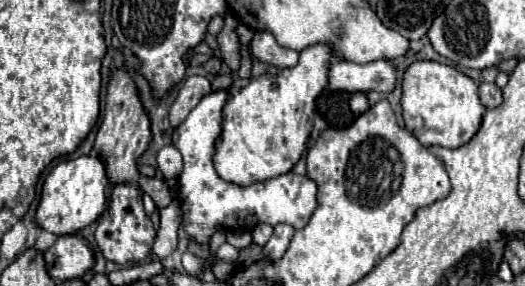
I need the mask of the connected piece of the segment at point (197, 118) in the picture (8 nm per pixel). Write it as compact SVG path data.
M215 90L215 92L209 92L207 96L201 98L201 102L189 112L189 116L181 122L181 126L173 132L173 146L179 148L181 156L183 156L183 172L179 174L179 182L177 182L177 200L181 204L181 212L183 212L183 230L185 234L197 242L197 244L207 244L209 238L219 230L227 230L227 232L247 232L249 228L253 228L255 224L271 224L271 226L277 226L281 222L285 224L291 224L295 230L303 228L315 206L317 206L317 184L307 178L307 176L299 176L299 174L293 174L293 172L287 172L287 174L281 174L277 178L271 178L271 180L265 180L265 182L257 182L257 184L251 184L251 186L237 186L237 184L231 184L231 182L225 182L217 172L215 172L215 166L213 166L213 156L215 156L215 142L219 140L221 136L221 110L225 106L229 98L229 90Z

